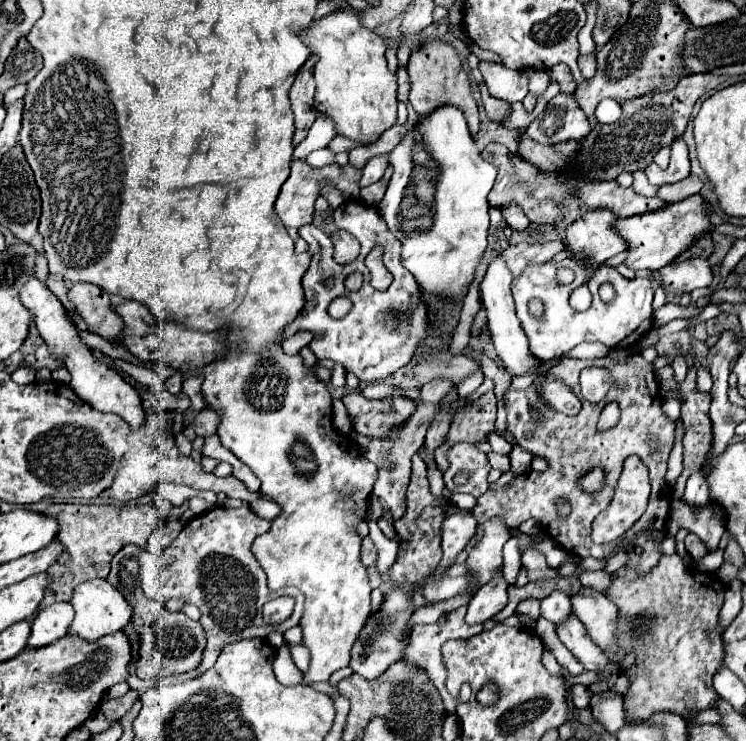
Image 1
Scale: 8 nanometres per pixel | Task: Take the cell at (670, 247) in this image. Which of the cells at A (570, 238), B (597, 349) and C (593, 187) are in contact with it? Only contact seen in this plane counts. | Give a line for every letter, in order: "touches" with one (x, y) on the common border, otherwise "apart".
A: touches (619, 234)
B: apart
C: touches (643, 213)

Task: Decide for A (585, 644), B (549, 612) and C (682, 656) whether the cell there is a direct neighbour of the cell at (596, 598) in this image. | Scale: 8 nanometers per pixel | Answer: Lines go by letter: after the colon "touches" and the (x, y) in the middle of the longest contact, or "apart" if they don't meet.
A: touches (590, 638)
B: touches (571, 606)
C: touches (617, 624)

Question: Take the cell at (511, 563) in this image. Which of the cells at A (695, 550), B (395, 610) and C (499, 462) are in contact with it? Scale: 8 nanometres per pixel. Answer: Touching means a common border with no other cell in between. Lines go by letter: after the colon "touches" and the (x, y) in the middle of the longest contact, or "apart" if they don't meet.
A: apart
B: apart
C: apart

